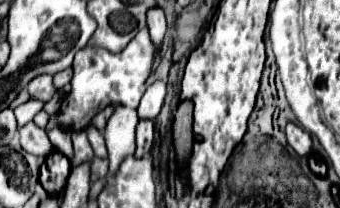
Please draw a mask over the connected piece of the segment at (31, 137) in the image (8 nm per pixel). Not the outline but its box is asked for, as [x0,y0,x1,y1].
[19,121,53,157]

